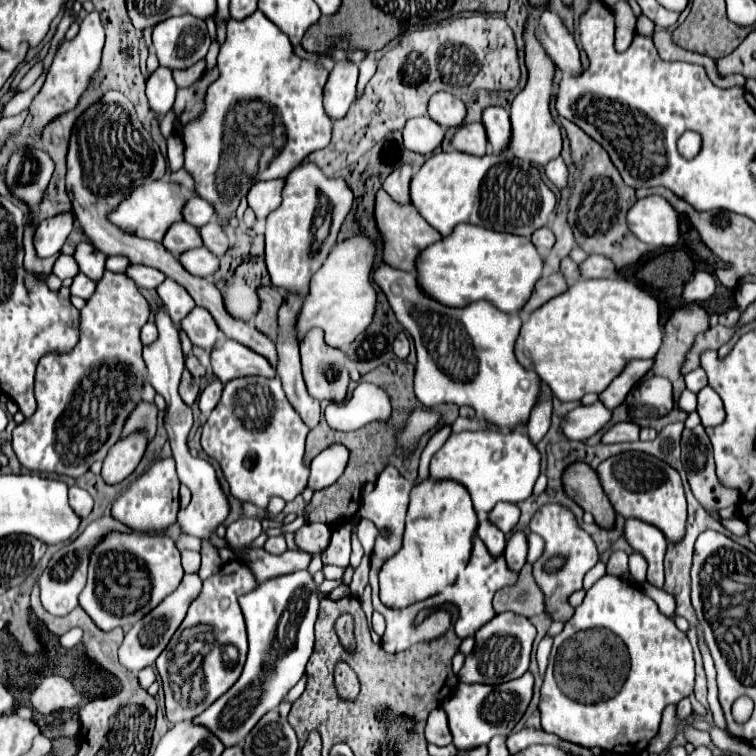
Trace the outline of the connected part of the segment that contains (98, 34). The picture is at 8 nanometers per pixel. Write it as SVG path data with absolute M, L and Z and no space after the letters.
M97 12L87 14L81 22L79 22L79 32L73 40L67 40L59 46L57 56L49 68L47 80L41 88L41 92L35 96L29 112L33 114L33 130L39 132L45 124L49 124L55 116L59 116L61 112L67 112L71 108L77 106L79 96L85 92L93 72L99 68L101 62L101 50L105 44L105 32L103 32L103 24L99 20Z

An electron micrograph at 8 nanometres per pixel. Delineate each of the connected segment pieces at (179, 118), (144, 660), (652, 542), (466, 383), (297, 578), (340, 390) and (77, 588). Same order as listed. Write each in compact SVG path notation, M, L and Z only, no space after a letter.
M217 66L213 70L207 70L195 84L191 84L189 88L179 88L177 90L177 100L173 104L173 112L175 112L175 124L173 124L173 132L183 138L183 126L189 124L189 120L197 120L197 116L201 116L201 110L205 110L205 92L207 88L217 80L219 72Z
M185 574L183 580L181 580L181 584L173 590L173 594L167 596L155 610L151 610L141 622L137 622L137 624L125 634L125 640L123 640L121 648L119 648L119 662L121 662L127 670L131 670L133 674L137 674L139 670L143 670L143 668L155 664L157 656L165 650L167 642L171 640L171 636L175 634L175 630L179 628L179 624L183 622L191 600L199 596L201 586L203 586L203 580L201 580L197 574Z
M627 518L623 528L623 538L635 552L639 552L647 560L649 564L647 582L655 588L661 588L663 586L663 556L667 550L665 536L647 522L641 522L637 518Z
M379 264L373 272L373 280L379 284L383 294L387 296L397 320L403 328L413 336L417 348L417 368L415 368L415 396L425 406L439 404L455 404L455 406L471 406L475 410L477 420L485 420L499 432L515 432L525 428L529 422L529 414L539 400L541 380L535 372L525 370L515 354L513 346L521 328L519 314L505 314L491 306L489 302L475 302L465 308L447 308L431 298L427 298L417 286L413 272L401 272L389 264Z
M305 570L261 582L257 588L253 588L253 592L239 596L239 606L243 610L247 634L249 634L249 654L247 654L243 674L231 686L229 692L225 692L205 712L201 712L201 716L193 720L195 724L209 728L209 732L213 732L223 742L223 746L243 744L245 736L253 730L253 726L261 720L261 716L277 708L279 702L283 702L283 698L295 686L295 682L301 680L305 672L305 664L313 652L313 640L315 640L315 634L313 634L315 620L307 620L307 572Z
M313 328L301 342L301 364L307 390L317 400L341 402L349 386L345 354L323 342L323 332Z
M103 516L103 518L95 520L95 522L91 522L75 540L65 542L63 548L51 558L49 566L45 568L45 572L37 580L39 590L41 590L41 604L43 604L43 608L49 614L53 614L53 616L65 616L65 614L69 614L77 606L77 596L85 588L91 550L105 538L107 532L113 532L113 530L117 530L117 532L133 532L129 526L121 524L119 520L115 520L111 516Z

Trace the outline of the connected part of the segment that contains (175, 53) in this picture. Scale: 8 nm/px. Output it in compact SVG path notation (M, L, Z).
M191 14L167 18L153 28L153 48L159 66L189 68L205 58L211 44L205 20Z

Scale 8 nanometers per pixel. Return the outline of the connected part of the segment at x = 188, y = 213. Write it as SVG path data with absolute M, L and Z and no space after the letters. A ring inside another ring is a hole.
M191 196L185 202L185 208L181 212L183 212L183 220L193 224L195 228L199 228L201 224L207 224L213 218L213 208L209 206L207 200L203 200L199 196Z

